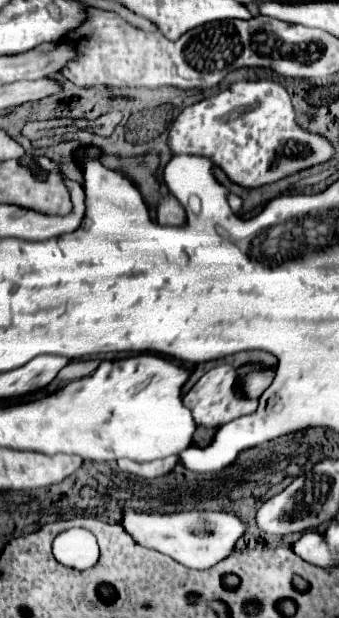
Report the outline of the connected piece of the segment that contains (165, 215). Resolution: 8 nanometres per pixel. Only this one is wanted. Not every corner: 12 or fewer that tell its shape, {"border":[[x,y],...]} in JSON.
{"border":[[170,193],[158,203],[160,225],[184,225],[182,205]]}

